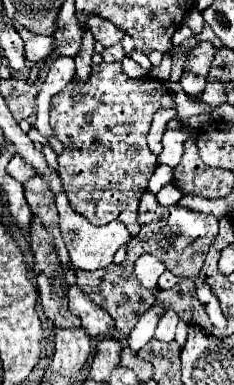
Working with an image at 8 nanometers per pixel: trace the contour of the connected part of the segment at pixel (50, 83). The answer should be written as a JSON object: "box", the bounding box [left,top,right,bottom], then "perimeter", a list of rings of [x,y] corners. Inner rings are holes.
{"box":[34,57,74,137],"perimeter":[[[58,57],[48,69],[48,75],[40,87],[40,93],[36,95],[36,123],[34,127],[46,135],[52,137],[52,127],[48,123],[48,111],[50,111],[50,101],[56,93],[60,93],[62,87],[66,87],[74,77],[74,59],[70,57]]]}

